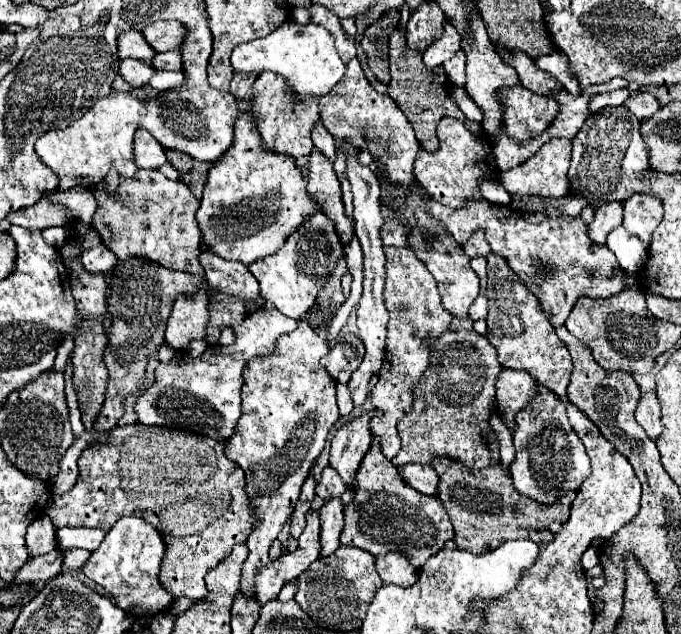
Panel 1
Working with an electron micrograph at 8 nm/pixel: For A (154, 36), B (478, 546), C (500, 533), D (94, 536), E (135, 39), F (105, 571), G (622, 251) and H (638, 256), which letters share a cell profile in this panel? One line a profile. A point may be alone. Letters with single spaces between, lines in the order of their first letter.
A
B C
D
E
F
G H

